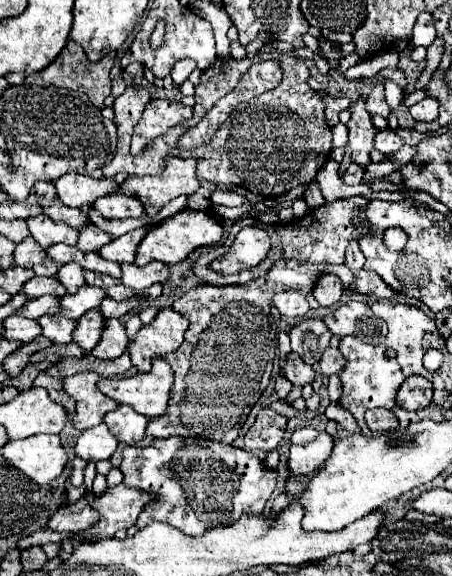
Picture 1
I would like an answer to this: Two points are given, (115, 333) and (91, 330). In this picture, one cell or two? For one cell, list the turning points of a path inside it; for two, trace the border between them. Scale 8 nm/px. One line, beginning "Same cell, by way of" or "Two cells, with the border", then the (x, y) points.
Two cells, with the border (91, 352), (95, 348), (95, 345), (98, 345), (99, 341), (102, 340), (102, 330), (104, 330), (105, 328), (105, 319)

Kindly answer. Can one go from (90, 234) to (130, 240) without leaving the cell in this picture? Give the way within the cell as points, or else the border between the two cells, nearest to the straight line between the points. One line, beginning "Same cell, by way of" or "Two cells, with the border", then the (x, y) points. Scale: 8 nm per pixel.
Two cells, with the border (98, 252), (99, 249), (103, 248), (103, 245), (106, 245), (107, 243), (109, 243), (109, 241), (112, 241), (112, 239)

